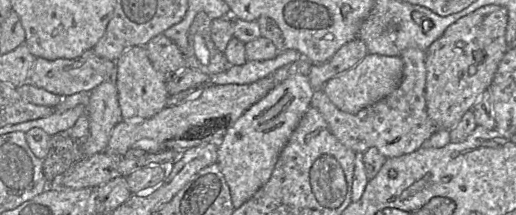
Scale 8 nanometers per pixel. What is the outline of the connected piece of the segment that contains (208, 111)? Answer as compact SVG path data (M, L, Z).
M296 62L280 67L270 75L250 84L207 85L201 94L193 100L185 101L170 107L164 107L154 116L143 120L120 120L113 128L106 151L112 154L123 155L131 149L141 149L146 152L158 153L174 151L179 155L201 145L218 142L226 130L252 105L265 97L273 88L296 71Z

